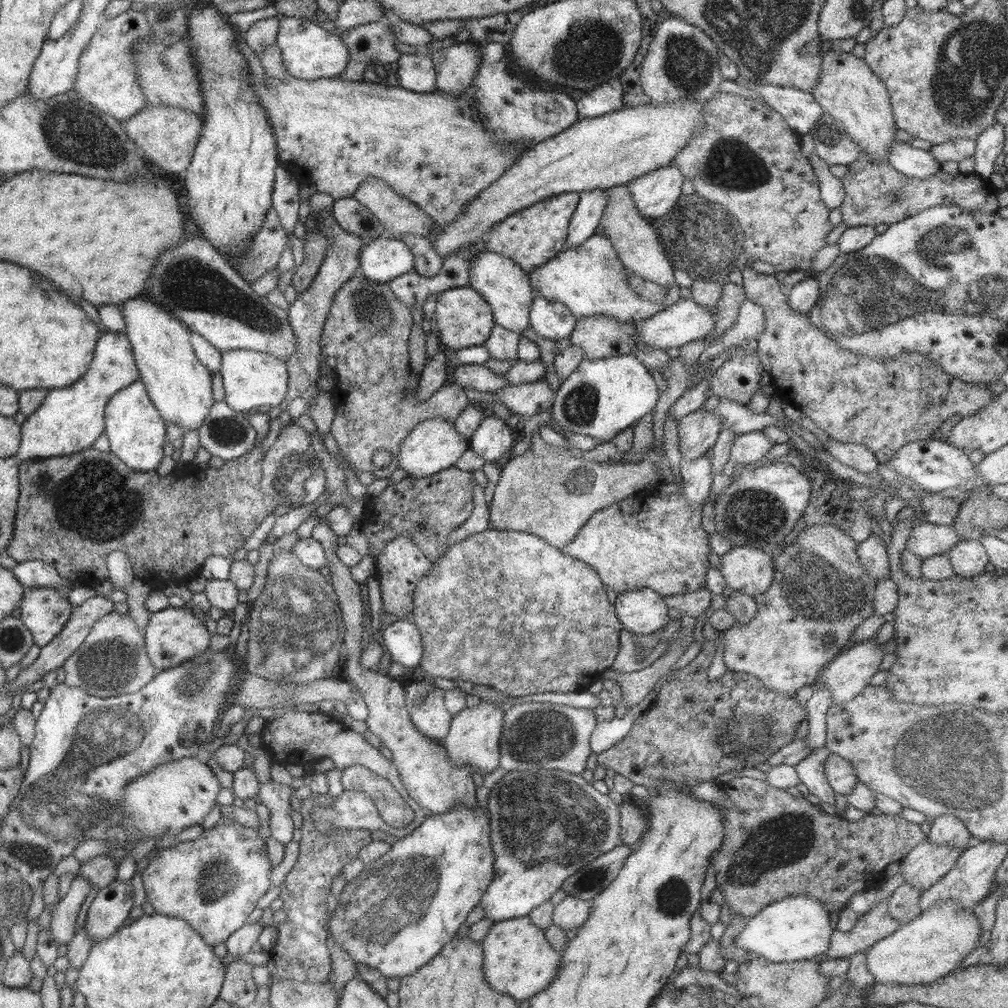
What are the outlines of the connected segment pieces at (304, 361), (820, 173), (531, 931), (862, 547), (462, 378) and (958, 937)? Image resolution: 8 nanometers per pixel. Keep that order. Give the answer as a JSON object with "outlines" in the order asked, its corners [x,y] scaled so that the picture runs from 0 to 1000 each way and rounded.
{"outlines":[[[[310,209],[302,218],[301,222],[305,230],[316,230],[325,239],[320,261],[310,279],[308,286],[297,292],[292,301],[286,306],[286,313],[290,327],[294,330],[294,349],[284,359],[286,367],[286,391],[284,391],[284,401],[290,400],[294,395],[300,395],[308,405],[313,399],[313,393],[317,391],[317,385],[313,383],[313,378],[317,372],[317,357],[319,357],[318,334],[322,317],[328,309],[328,302],[336,289],[336,286],[349,276],[349,273],[356,267],[357,251],[365,237],[358,237],[354,232],[343,230],[332,214],[327,209]]],[[[806,152],[801,158],[806,164],[808,173],[812,176],[815,200],[823,208],[833,205],[838,195],[838,187],[834,177],[825,174],[823,164],[810,152]]],[[[524,908],[491,915],[477,938],[481,971],[490,982],[512,990],[514,994],[527,991],[544,980],[557,959],[557,944],[548,941],[542,933],[541,923],[533,920]]],[[[865,529],[851,541],[850,547],[855,562],[869,577],[883,573],[880,533],[877,530]]],[[[478,361],[453,363],[445,379],[456,382],[460,387],[468,385],[475,389],[493,389],[496,385],[505,382],[498,371],[492,371],[484,363]]],[[[945,893],[929,894],[913,909],[893,918],[889,925],[875,931],[860,942],[861,962],[868,968],[869,975],[889,975],[894,977],[925,976],[932,970],[952,960],[954,952],[971,938],[973,919],[964,901],[954,901]]]]}

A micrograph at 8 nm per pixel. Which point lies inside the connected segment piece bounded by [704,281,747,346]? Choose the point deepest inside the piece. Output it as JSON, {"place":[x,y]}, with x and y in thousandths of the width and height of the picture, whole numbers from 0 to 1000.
{"place":[727,293]}

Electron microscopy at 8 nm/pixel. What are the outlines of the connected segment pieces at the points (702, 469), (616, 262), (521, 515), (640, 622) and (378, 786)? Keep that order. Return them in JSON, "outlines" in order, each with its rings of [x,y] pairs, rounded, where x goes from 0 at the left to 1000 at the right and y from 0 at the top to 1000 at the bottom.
{"outlines":[[[[700,451],[689,455],[677,455],[675,469],[679,476],[679,487],[677,490],[686,501],[700,498],[704,492],[704,482],[707,481],[707,470],[705,454]]],[[[588,232],[576,243],[560,246],[542,262],[525,271],[527,285],[533,294],[561,302],[574,317],[601,313],[617,320],[638,318],[675,297],[675,285],[662,286],[658,300],[637,298],[623,283],[623,269],[614,257],[607,239],[599,232]]],[[[534,427],[527,434],[525,446],[517,452],[508,452],[498,463],[497,474],[491,484],[486,507],[488,524],[527,528],[555,545],[567,538],[572,528],[575,528],[592,506],[633,490],[637,486],[647,485],[653,480],[649,462],[645,458],[637,456],[630,459],[625,457],[618,460],[593,460],[593,458],[580,456],[578,453],[571,454],[563,443],[542,439],[536,434]]],[[[641,582],[614,587],[610,596],[610,607],[619,624],[634,630],[652,628],[655,623],[659,624],[667,611],[660,594],[658,590]]],[[[349,759],[339,764],[338,778],[343,784],[393,786],[390,778],[385,773],[359,759]]]]}

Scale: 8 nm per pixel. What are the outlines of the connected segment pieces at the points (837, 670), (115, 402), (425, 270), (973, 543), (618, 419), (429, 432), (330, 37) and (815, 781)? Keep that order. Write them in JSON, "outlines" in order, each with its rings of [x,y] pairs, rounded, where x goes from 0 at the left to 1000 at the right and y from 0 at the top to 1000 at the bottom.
{"outlines":[[[[863,634],[849,638],[839,647],[834,647],[825,657],[818,661],[812,677],[823,685],[824,700],[848,693],[857,683],[863,680],[863,674],[873,663],[877,655],[877,642],[869,635]]],[[[139,377],[131,379],[125,385],[115,389],[111,397],[107,397],[103,430],[108,435],[110,447],[133,467],[151,468],[157,464],[163,454],[161,441],[166,435],[165,418],[151,402],[145,383]]],[[[398,232],[395,234],[407,245],[411,254],[411,268],[422,275],[431,275],[438,268],[439,256],[430,246],[428,238],[422,234]]],[[[968,534],[953,536],[938,551],[943,554],[947,568],[953,572],[970,571],[982,564],[980,549]]],[[[629,351],[623,352],[610,352],[604,355],[597,355],[595,357],[579,357],[575,364],[571,365],[560,379],[557,379],[555,387],[551,389],[551,399],[547,404],[548,407],[548,417],[553,419],[556,425],[559,425],[562,429],[570,429],[571,431],[583,431],[588,433],[594,440],[599,438],[605,438],[613,430],[620,431],[621,426],[625,426],[639,413],[643,412],[653,401],[655,397],[655,391],[653,389],[653,383],[651,382],[651,377],[645,372],[645,366],[643,366],[633,355],[629,354]]],[[[427,415],[416,419],[397,441],[395,462],[413,475],[433,471],[451,463],[452,456],[465,445],[466,437],[452,427],[451,420],[439,415]]],[[[281,17],[277,20],[277,31],[273,45],[278,48],[282,67],[292,77],[313,79],[333,77],[345,63],[346,52],[337,32],[327,33],[316,23],[301,17]]],[[[817,739],[815,742],[803,747],[789,760],[789,763],[794,776],[802,782],[804,788],[811,790],[814,796],[828,799],[830,788],[818,769],[818,756],[823,749],[822,742]]]]}

